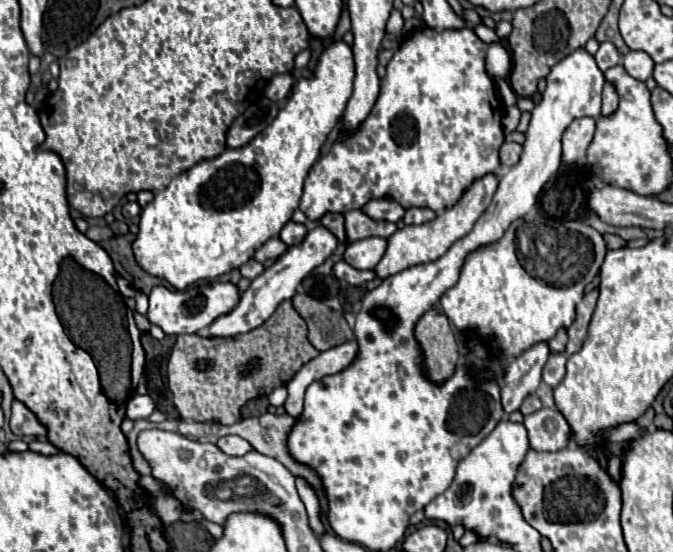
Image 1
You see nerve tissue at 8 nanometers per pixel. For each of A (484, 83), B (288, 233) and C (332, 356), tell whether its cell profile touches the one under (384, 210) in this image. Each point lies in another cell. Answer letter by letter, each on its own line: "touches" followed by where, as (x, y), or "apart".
A: touches (384, 197)
B: apart
C: apart

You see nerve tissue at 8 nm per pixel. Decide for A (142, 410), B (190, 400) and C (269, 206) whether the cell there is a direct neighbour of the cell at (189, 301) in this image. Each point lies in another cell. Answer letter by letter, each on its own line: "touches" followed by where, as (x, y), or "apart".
A: apart
B: touches (189, 334)
C: touches (189, 286)

